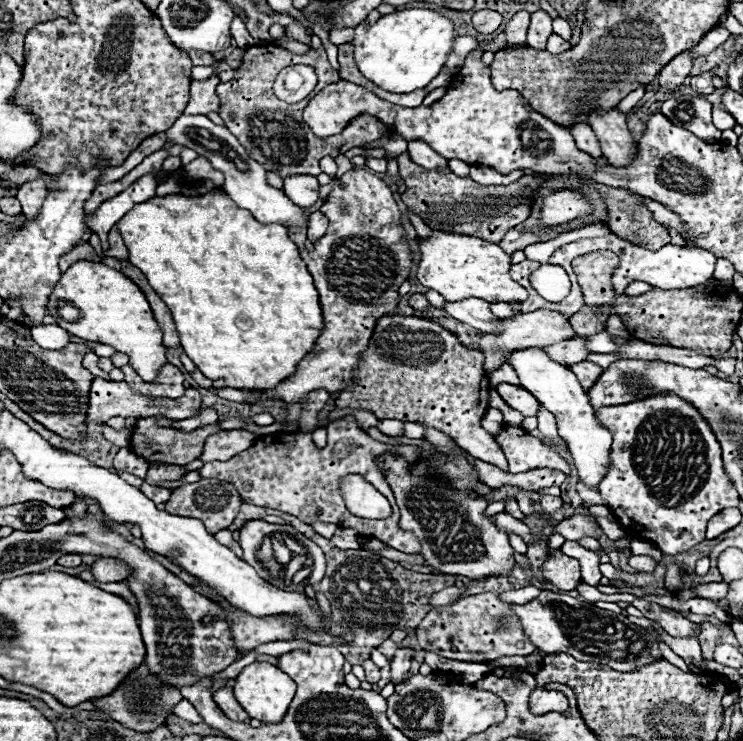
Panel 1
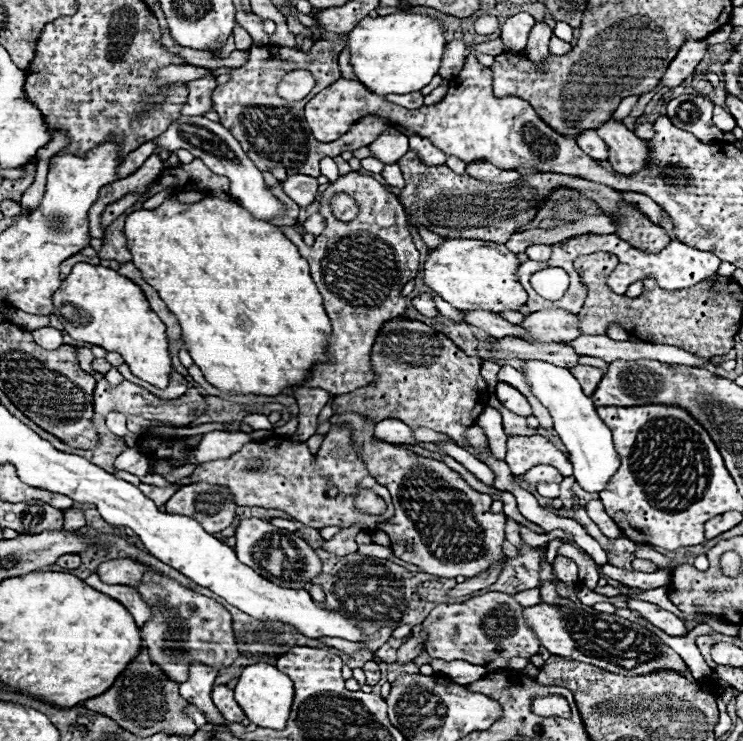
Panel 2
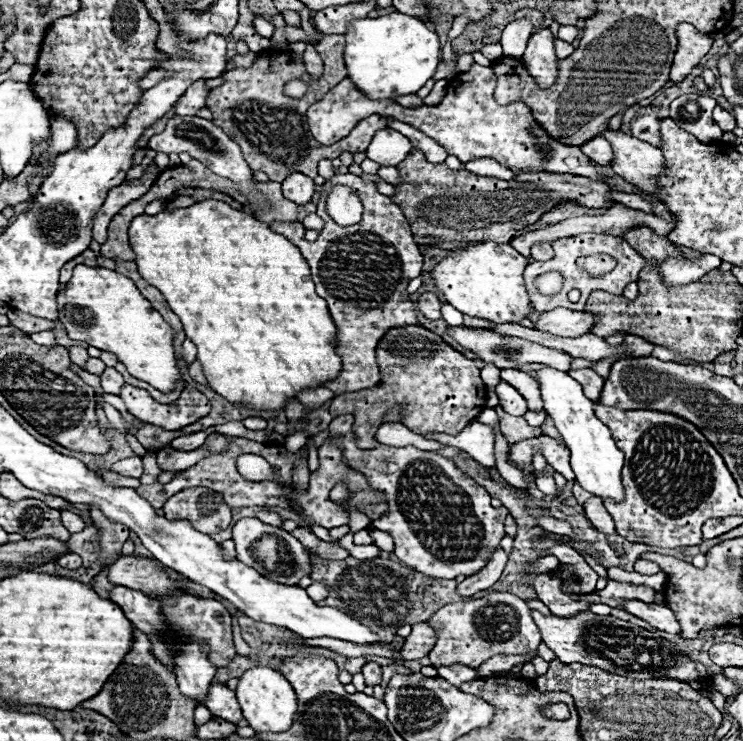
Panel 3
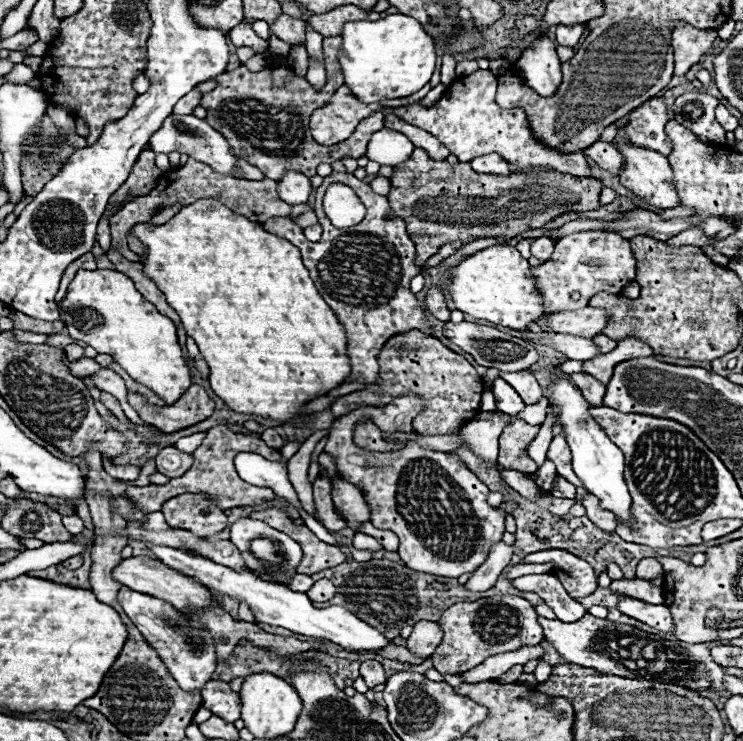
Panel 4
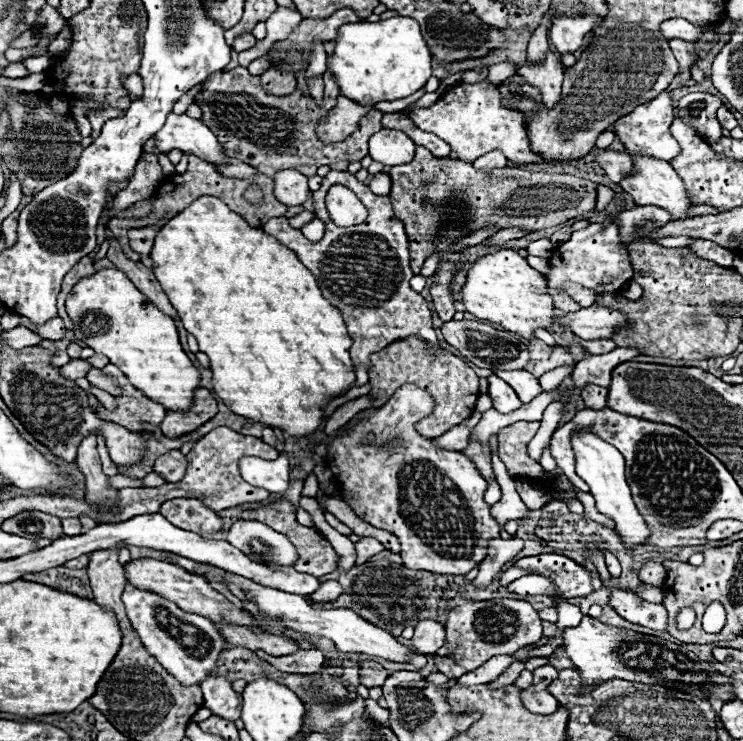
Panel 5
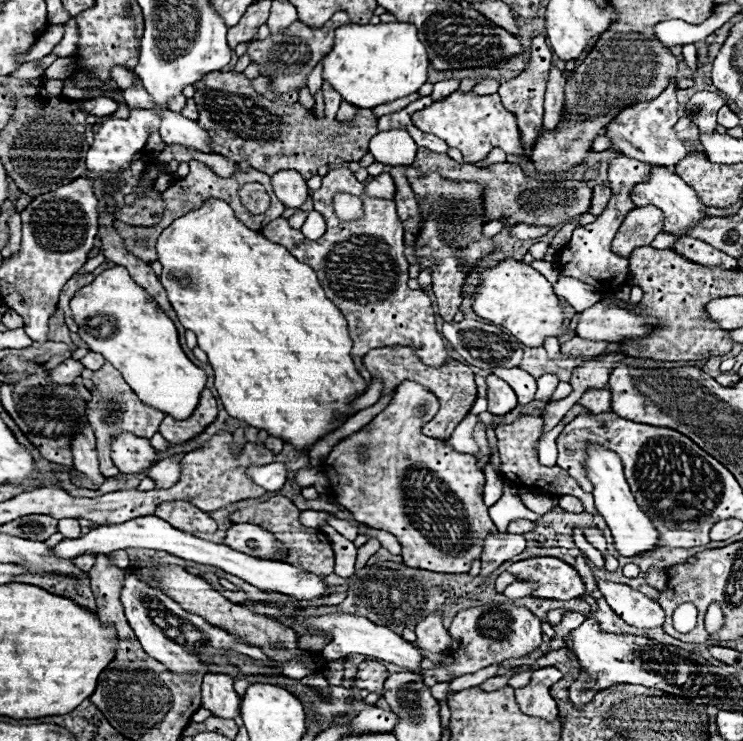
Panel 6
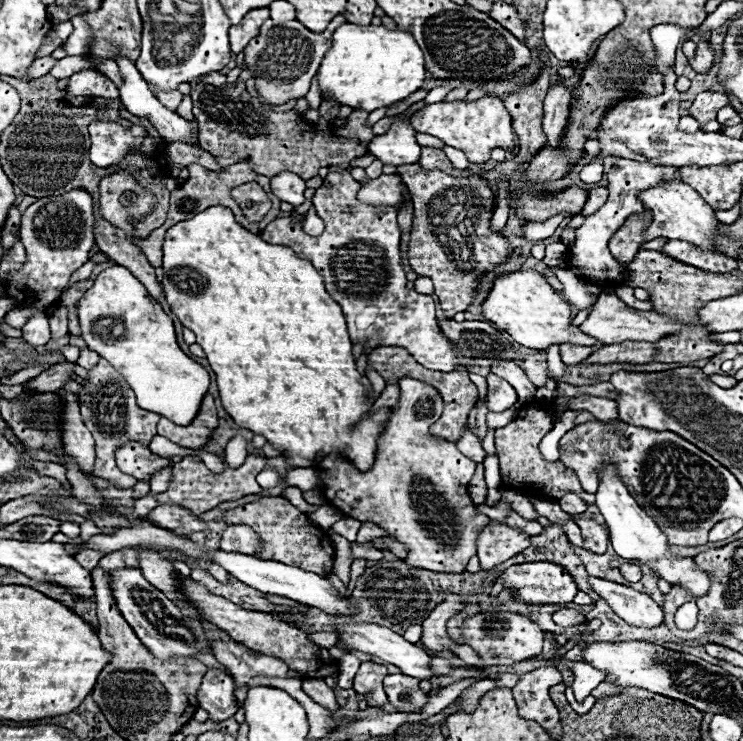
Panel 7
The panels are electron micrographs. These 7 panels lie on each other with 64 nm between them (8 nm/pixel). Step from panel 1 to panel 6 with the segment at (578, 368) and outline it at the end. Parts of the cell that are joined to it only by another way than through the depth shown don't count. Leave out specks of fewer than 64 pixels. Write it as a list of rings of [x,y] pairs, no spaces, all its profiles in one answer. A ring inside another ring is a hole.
[[[588,390],[582,394],[578,404],[584,406],[586,410],[592,410],[592,414],[602,414],[604,410],[612,408],[610,390]]]

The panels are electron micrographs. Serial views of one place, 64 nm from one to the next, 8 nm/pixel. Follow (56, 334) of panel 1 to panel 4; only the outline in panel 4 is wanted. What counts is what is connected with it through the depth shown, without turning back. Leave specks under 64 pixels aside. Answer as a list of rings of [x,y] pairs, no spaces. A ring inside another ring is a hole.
[[[12,330],[12,334],[18,344],[46,344],[46,338],[48,338],[44,334],[34,334],[28,330]]]

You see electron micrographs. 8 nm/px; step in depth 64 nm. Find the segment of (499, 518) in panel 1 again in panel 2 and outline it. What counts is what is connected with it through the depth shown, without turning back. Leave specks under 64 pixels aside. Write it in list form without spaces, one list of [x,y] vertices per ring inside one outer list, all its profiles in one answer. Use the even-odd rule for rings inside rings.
[[[520,526],[520,534],[522,534],[522,538],[524,538],[528,544],[532,544],[532,546],[542,546],[542,544],[546,544],[546,542],[554,540],[554,538],[560,538],[560,532],[550,532],[550,534],[536,534],[536,532],[528,530],[526,526]]]

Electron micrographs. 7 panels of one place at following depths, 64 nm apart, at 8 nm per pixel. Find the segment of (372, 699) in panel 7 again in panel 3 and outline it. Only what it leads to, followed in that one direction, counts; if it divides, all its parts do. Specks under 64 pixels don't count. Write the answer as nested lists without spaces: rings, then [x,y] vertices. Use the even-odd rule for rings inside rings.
[[[366,662],[362,666],[362,674],[366,678],[366,686],[376,686],[382,682],[382,666],[376,662]]]

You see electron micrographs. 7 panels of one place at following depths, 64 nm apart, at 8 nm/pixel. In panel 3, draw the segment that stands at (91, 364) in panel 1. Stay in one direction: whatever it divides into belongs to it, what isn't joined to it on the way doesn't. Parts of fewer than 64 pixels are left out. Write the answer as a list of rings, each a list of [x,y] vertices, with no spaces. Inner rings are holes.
[[[70,346],[68,352],[70,352],[70,360],[72,360],[76,366],[84,366],[84,362],[90,358],[88,352],[86,352],[86,348],[80,348],[80,346]]]

